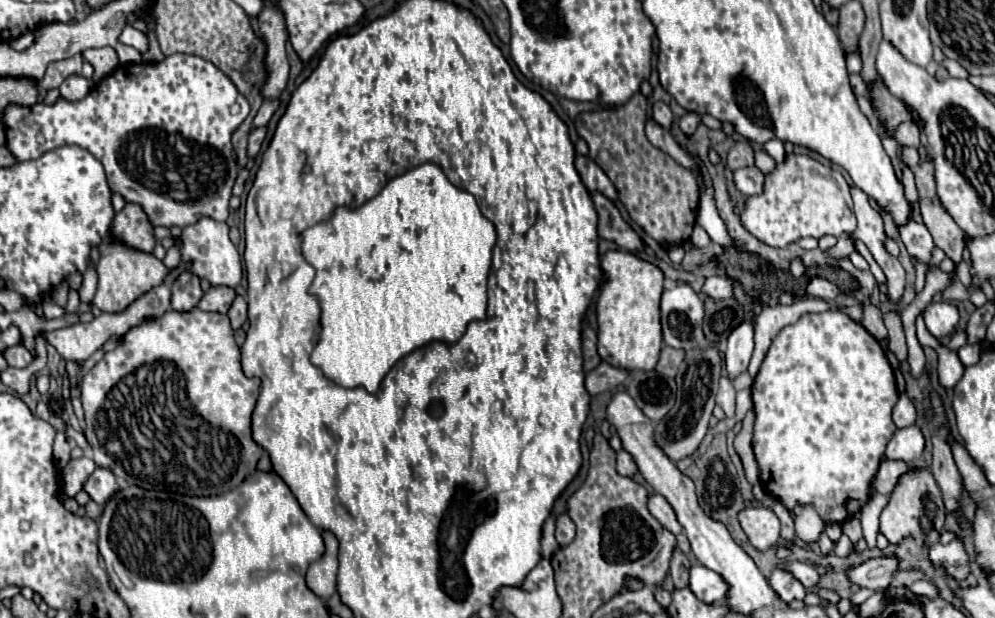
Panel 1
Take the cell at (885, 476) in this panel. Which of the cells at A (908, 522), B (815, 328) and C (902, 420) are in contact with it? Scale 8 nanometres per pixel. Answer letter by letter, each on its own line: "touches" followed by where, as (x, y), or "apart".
A: touches (899, 478)
B: touches (874, 475)
C: apart

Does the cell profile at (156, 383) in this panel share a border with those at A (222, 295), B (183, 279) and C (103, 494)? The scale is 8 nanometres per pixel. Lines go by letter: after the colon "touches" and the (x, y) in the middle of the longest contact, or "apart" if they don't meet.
A: touches (211, 311)
B: touches (182, 311)
C: touches (110, 471)

